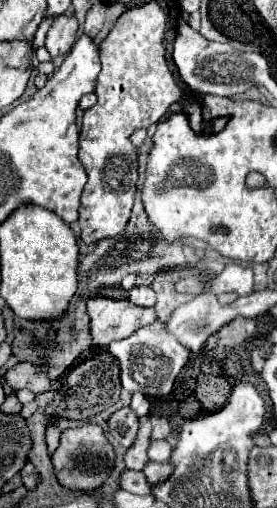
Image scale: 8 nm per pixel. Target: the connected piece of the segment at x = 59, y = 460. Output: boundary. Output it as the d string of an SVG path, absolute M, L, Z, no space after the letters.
M92 423L74 427L74 429L66 429L60 437L58 449L52 453L52 465L54 465L54 475L56 475L58 483L72 491L98 489L106 481L110 471L114 469L114 461L116 461L116 453L112 449L112 445L108 443L108 439L104 437L104 431Z

